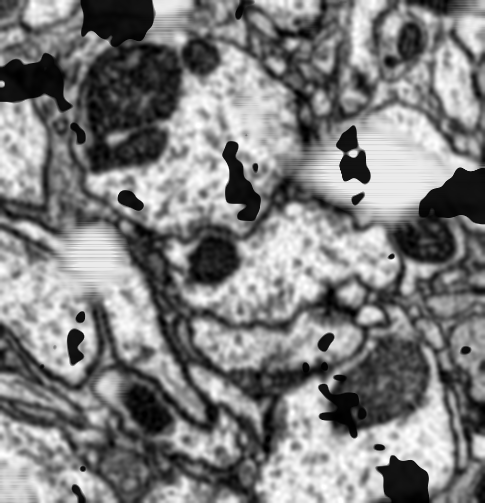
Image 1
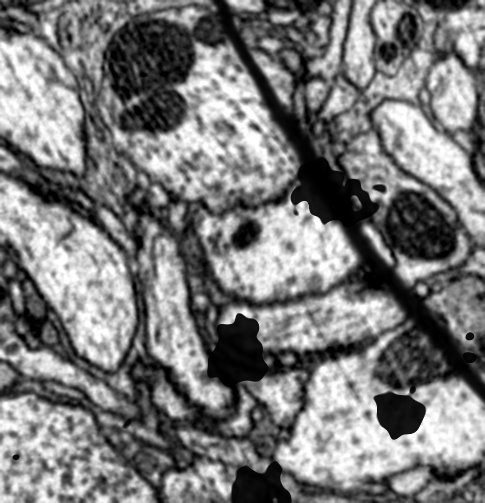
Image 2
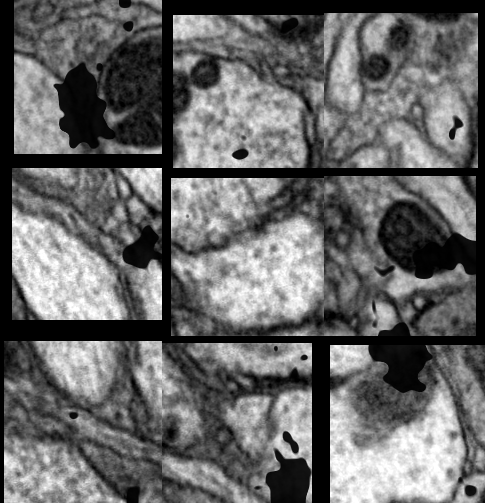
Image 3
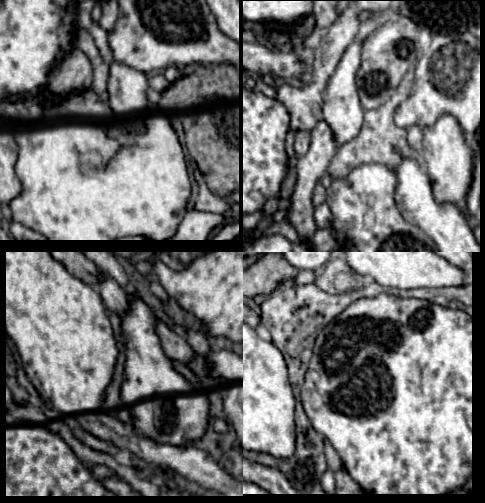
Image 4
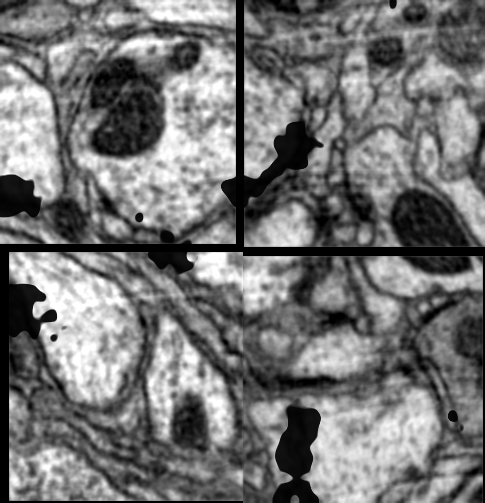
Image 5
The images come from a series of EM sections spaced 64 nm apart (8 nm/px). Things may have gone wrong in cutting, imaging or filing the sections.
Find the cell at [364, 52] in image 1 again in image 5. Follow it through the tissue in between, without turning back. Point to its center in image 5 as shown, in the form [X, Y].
[358, 96]

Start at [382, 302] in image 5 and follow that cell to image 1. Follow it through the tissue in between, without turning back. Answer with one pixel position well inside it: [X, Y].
[378, 427]

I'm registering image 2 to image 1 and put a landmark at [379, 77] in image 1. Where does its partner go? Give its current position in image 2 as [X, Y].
[375, 68]

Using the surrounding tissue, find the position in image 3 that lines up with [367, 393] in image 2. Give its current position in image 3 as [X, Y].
[340, 429]

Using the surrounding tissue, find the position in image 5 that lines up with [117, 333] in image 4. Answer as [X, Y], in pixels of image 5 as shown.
[138, 315]

